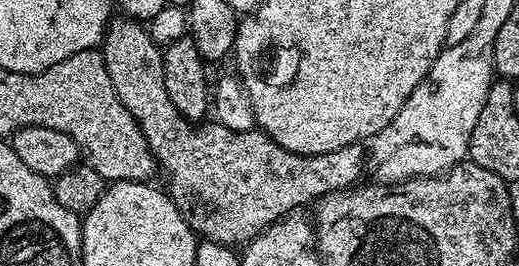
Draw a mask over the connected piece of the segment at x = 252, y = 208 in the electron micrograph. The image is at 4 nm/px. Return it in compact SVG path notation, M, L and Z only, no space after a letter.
M129 17L111 18L106 34L100 44L104 57L104 65L108 77L112 77L112 89L116 89L116 97L132 113L136 125L144 133L150 146L150 152L158 160L158 166L170 178L170 183L178 191L199 199L208 210L203 213L202 220L196 223L197 230L202 231L212 243L222 243L226 247L245 245L260 232L265 231L271 223L285 219L287 215L297 212L305 203L313 204L326 195L336 191L353 188L364 175L364 147L362 143L344 145L344 149L336 149L332 153L319 155L301 155L292 153L276 141L272 141L263 131L253 129L246 132L233 132L217 121L202 121L195 125L185 119L172 105L168 97L168 89L164 89L163 48L154 44L154 39L145 31L143 24Z

